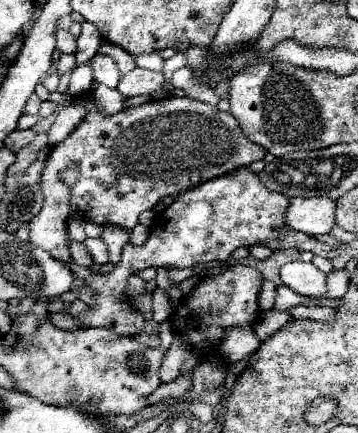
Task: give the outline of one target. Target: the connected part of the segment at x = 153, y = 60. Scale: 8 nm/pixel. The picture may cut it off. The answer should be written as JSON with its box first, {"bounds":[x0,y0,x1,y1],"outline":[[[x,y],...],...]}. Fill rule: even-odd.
{"bounds":[134,53,164,71],"outline":[[[156,53],[134,55],[136,67],[152,71],[162,71],[164,60]]]}

